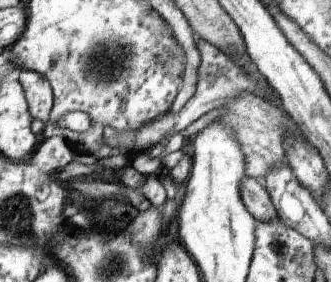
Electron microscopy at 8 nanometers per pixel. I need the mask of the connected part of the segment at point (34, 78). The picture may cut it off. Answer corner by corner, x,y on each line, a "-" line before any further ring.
23,70
16,77
23,86
29,111
34,119
48,123
54,104
54,95
49,80
35,70

